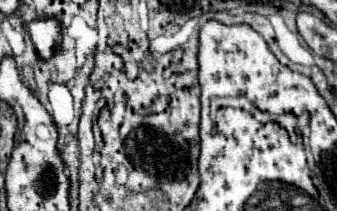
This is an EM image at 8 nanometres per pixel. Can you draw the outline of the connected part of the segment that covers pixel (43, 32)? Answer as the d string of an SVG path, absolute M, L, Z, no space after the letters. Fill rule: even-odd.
M45 18L45 20L35 20L31 24L25 24L25 30L31 34L39 58L43 60L51 58L53 48L61 38L61 32L59 32L61 24L55 18Z

